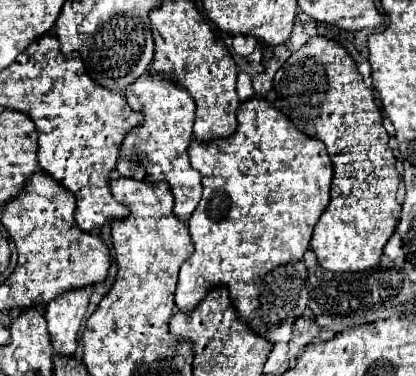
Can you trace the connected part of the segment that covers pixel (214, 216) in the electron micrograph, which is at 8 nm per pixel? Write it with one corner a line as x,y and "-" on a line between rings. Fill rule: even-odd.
252,96
244,100
236,112
238,128
230,138
196,142
188,146
192,166
202,174
204,194
188,220
194,254
182,264
176,286
176,308
188,312
212,286
226,284
230,300
240,316
256,334
264,334
272,342
290,340
294,322
308,306
304,252
310,246
312,230
330,202
332,162
326,146
318,138
302,134
294,124
278,112
266,98

